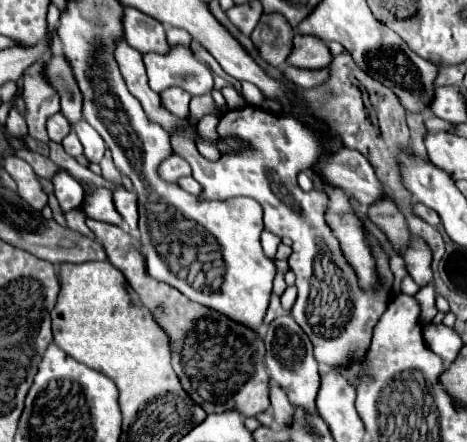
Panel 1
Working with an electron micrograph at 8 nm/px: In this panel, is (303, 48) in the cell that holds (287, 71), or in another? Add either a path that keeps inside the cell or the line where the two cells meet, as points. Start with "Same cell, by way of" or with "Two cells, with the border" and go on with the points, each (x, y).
Two cells, with the border (286, 63), (290, 64), (292, 67), (297, 67), (298, 69), (307, 69), (310, 71), (328, 68)

